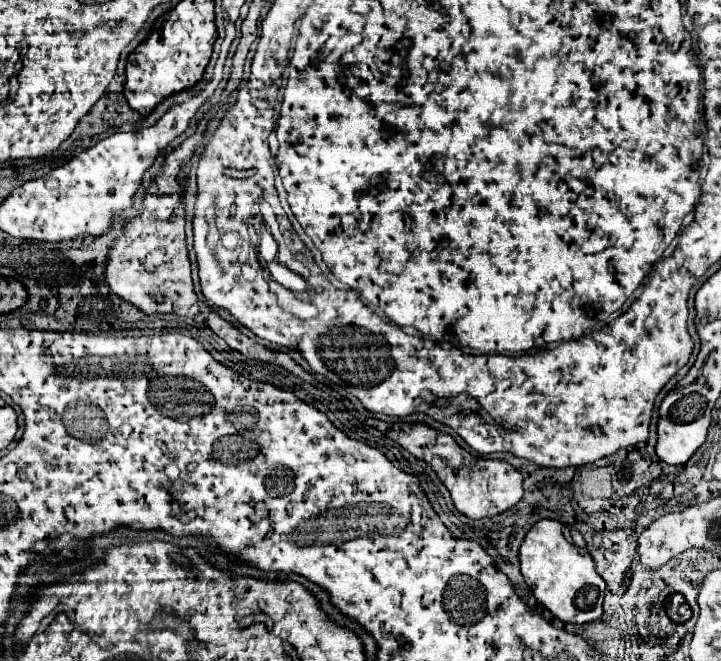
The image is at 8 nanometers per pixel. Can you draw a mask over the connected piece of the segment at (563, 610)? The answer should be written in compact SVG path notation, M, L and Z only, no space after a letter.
M538 520L530 528L520 546L522 576L538 602L542 602L558 620L576 624L600 620L606 584L594 568L594 560L588 554L582 534L570 528L570 538L566 538L564 528L566 526L558 520Z

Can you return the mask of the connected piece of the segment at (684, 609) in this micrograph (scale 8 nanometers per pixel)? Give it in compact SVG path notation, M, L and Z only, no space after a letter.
M672 594L666 600L666 614L672 622L686 622L690 618L690 606L682 594Z

